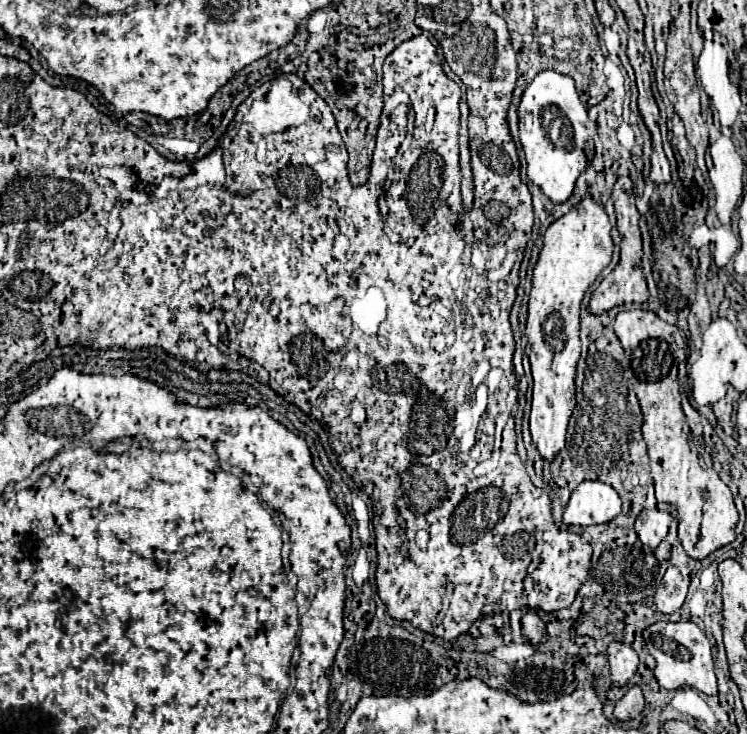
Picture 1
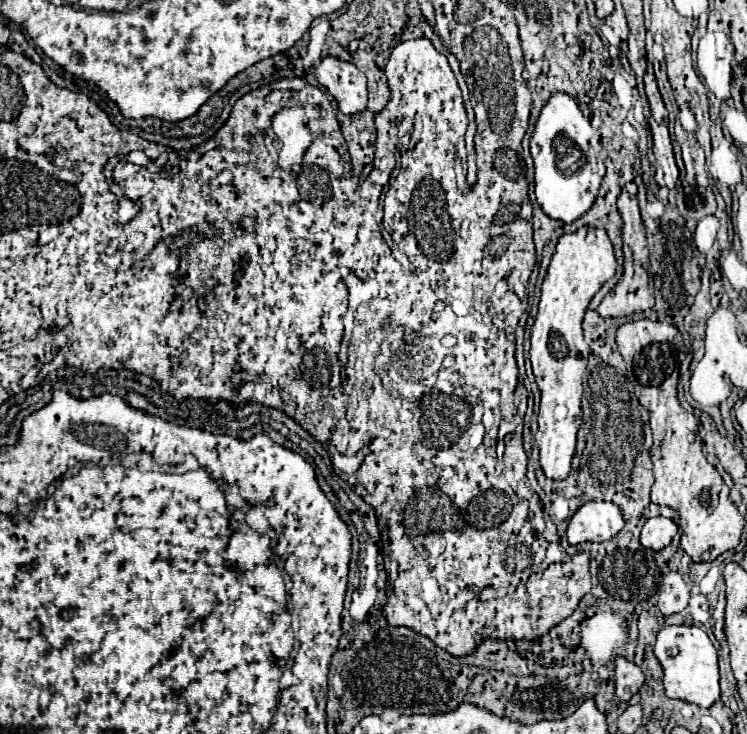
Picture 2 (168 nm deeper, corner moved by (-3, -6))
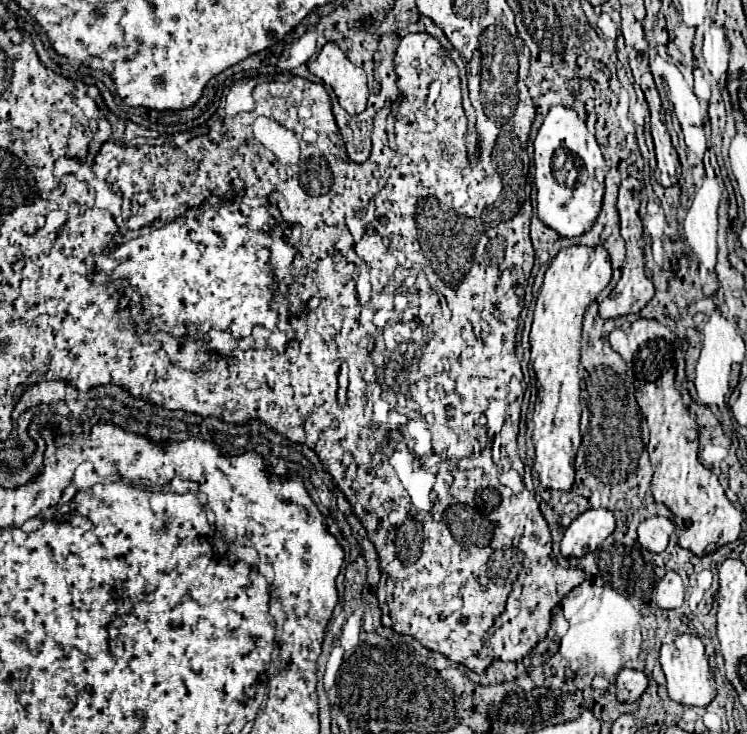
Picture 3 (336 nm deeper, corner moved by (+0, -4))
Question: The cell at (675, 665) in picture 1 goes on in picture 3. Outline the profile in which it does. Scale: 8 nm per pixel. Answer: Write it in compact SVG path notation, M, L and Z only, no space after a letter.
M683 634L683 636L677 636L673 644L663 644L659 662L667 678L667 692L675 702L689 704L689 706L707 706L715 698L715 680L713 680L713 674L709 672L705 646L697 636Z

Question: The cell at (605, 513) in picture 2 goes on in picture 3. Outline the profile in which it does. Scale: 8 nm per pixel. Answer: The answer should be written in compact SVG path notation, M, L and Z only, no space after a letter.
M587 510L567 528L561 540L561 554L565 558L581 558L593 552L613 530L615 518L609 510Z

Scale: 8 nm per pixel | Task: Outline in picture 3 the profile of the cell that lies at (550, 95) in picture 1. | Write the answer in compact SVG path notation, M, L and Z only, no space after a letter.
M553 106L535 138L535 186L539 220L563 238L589 232L601 212L607 164L595 136L579 120L577 112Z

